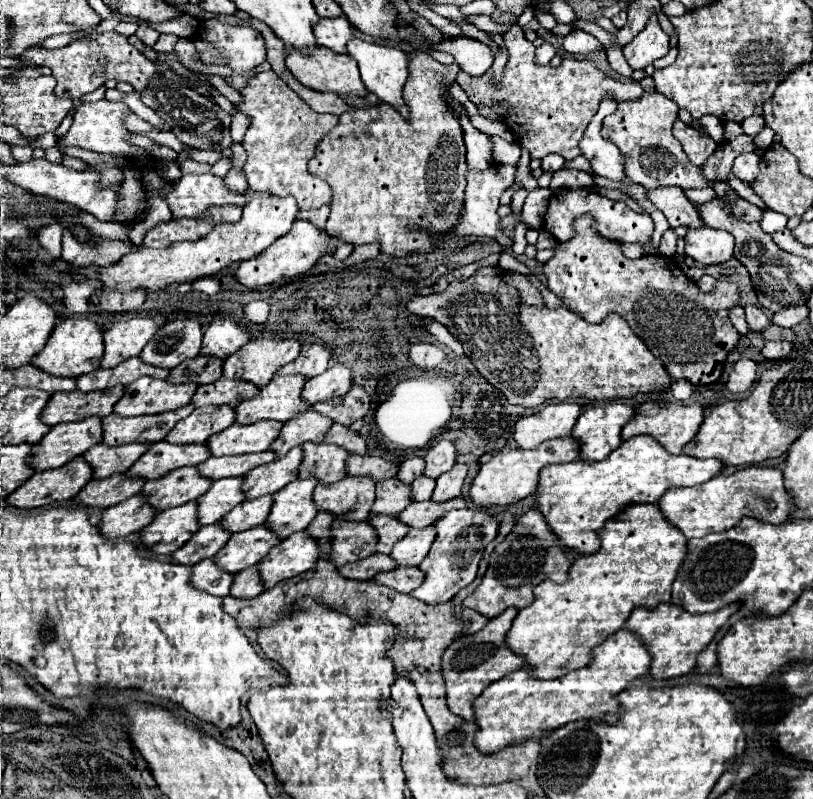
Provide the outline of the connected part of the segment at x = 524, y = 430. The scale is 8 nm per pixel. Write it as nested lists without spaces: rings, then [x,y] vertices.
[[[574,402],[544,404],[536,414],[524,416],[516,422],[514,440],[520,448],[536,448],[540,442],[572,434],[580,416],[580,406]]]

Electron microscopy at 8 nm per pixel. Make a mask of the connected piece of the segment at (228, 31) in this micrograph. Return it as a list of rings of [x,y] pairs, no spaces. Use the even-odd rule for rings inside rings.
[[[208,20],[208,22],[200,24],[198,38],[202,42],[210,44],[212,48],[216,48],[220,52],[220,56],[224,56],[226,66],[232,68],[232,76],[226,78],[226,84],[232,86],[232,88],[236,88],[236,90],[242,90],[248,84],[248,80],[252,78],[254,68],[260,66],[266,60],[264,38],[262,38],[262,34],[258,30],[254,30],[250,26],[228,26],[228,24],[216,22],[216,20]]]

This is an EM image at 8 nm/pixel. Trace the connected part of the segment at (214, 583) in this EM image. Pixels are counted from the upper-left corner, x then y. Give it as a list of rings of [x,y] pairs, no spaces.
[[[204,558],[192,566],[192,584],[196,584],[196,588],[200,590],[206,590],[208,594],[216,594],[224,598],[230,594],[232,582],[234,582],[234,574],[220,570],[220,566],[212,562],[212,558]]]

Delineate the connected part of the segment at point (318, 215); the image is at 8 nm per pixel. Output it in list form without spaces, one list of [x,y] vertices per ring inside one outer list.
[[[320,206],[316,210],[300,210],[298,212],[298,218],[312,220],[316,226],[324,226],[326,220],[328,220],[328,206]]]

